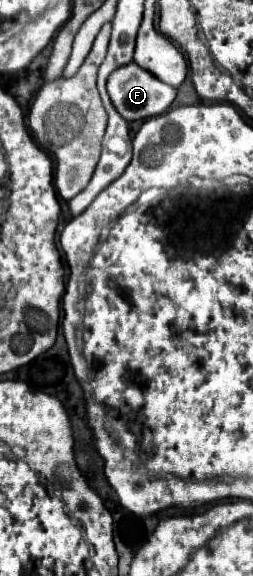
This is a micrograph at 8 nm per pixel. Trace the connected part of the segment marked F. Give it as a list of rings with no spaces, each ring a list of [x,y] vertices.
[[[129,62],[121,68],[117,68],[109,80],[107,80],[107,92],[111,96],[113,106],[117,108],[117,112],[127,120],[143,120],[143,118],[151,118],[151,116],[159,116],[163,112],[167,112],[167,108],[173,104],[177,90],[157,78],[153,78],[153,74],[149,74],[145,68],[137,66],[135,62]]]

